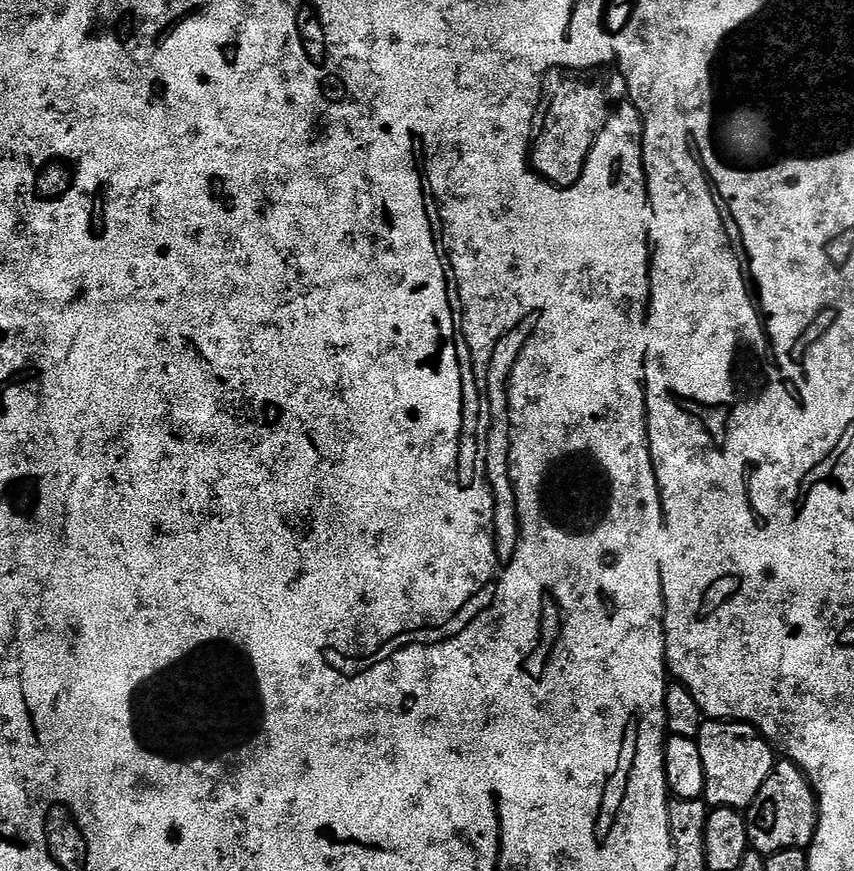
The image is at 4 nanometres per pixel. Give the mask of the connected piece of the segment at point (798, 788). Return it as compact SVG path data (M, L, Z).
M777 759L775 766L772 767L770 778L766 778L766 782L762 782L762 790L758 790L758 798L754 798L754 802L746 810L749 845L755 851L765 854L791 848L807 850L812 844L819 817L820 805L816 802L816 791L813 790L808 775L792 760Z

